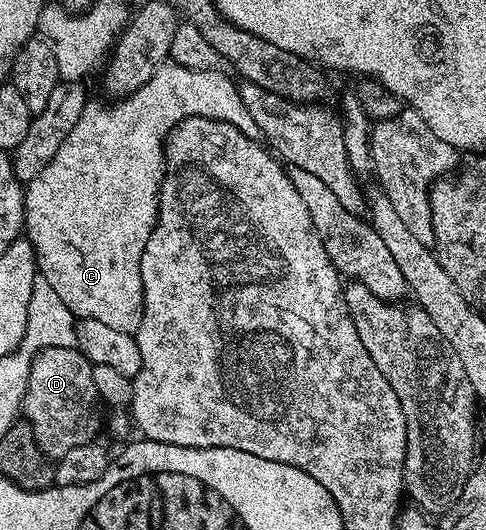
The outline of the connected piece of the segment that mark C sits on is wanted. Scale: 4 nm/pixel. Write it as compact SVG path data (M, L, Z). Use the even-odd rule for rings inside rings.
M166 63L157 68L139 91L109 103L113 105L90 100L54 157L24 186L24 236L33 244L40 276L51 283L74 318L99 319L99 323L107 323L115 331L136 334L141 314L145 312L141 260L143 247L147 247L147 239L151 239L153 224L157 222L157 192L161 190L161 175L165 172L165 138L184 117L226 121L239 127L243 135L261 137L251 111L243 107L240 88L229 77L217 69L191 71Z

